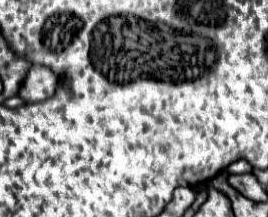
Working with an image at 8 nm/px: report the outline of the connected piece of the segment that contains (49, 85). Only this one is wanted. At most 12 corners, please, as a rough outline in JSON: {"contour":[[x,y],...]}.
{"contour":[[30,66],[18,96],[42,102],[54,94],[58,76]]}

